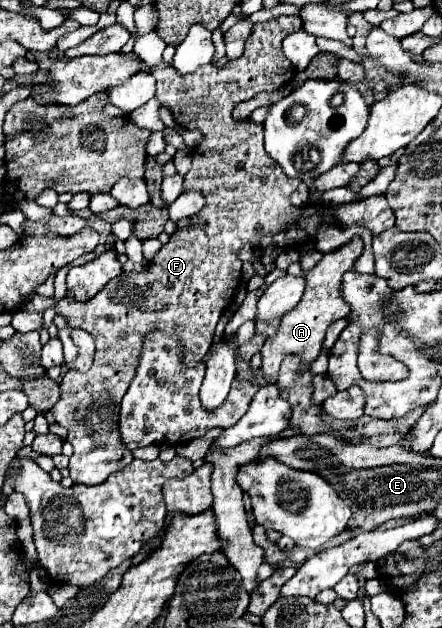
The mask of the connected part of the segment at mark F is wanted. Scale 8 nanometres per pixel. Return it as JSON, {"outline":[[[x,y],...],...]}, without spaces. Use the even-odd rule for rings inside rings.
{"outline":[[[277,17],[265,23],[257,23],[253,27],[253,33],[245,41],[243,57],[229,61],[225,67],[205,65],[197,73],[191,73],[191,75],[177,75],[177,71],[167,63],[151,69],[151,75],[157,79],[157,99],[173,113],[175,121],[183,129],[197,129],[203,133],[203,141],[191,151],[193,161],[191,161],[191,169],[185,175],[183,191],[203,193],[205,207],[199,213],[189,217],[191,225],[177,229],[171,235],[171,239],[155,253],[153,261],[149,261],[147,271],[121,273],[119,277],[109,281],[89,301],[61,299],[59,303],[53,303],[53,299],[43,299],[39,295],[33,295],[25,303],[25,309],[35,313],[41,313],[49,305],[55,305],[57,313],[63,315],[71,327],[89,331],[97,345],[93,365],[87,373],[71,373],[69,369],[63,375],[59,383],[61,397],[51,409],[51,413],[55,415],[55,421],[69,431],[67,441],[73,445],[73,455],[69,457],[69,471],[71,471],[73,483],[99,485],[111,473],[121,471],[125,465],[133,461],[133,453],[123,445],[119,437],[119,401],[123,399],[131,379],[135,377],[135,365],[139,365],[139,349],[143,347],[141,345],[143,337],[147,337],[147,333],[169,333],[183,345],[185,367],[201,363],[213,341],[215,325],[239,287],[239,273],[243,265],[243,261],[239,259],[239,251],[245,245],[253,249],[265,249],[265,247],[289,249],[289,247],[299,247],[313,241],[321,225],[333,225],[339,229],[345,229],[351,225],[363,225],[363,227],[371,227],[373,235],[379,235],[385,229],[391,229],[395,225],[395,215],[391,207],[387,205],[385,195],[375,195],[369,199],[359,199],[359,201],[341,203],[341,205],[325,205],[325,203],[303,205],[303,207],[291,205],[289,197],[297,189],[299,179],[289,179],[283,173],[283,169],[265,153],[263,125],[253,123],[251,119],[237,121],[231,115],[233,107],[238,103],[253,98],[261,91],[278,90],[293,79],[295,67],[283,55],[281,41],[289,33],[295,33],[299,27],[301,27],[299,17]]]}

